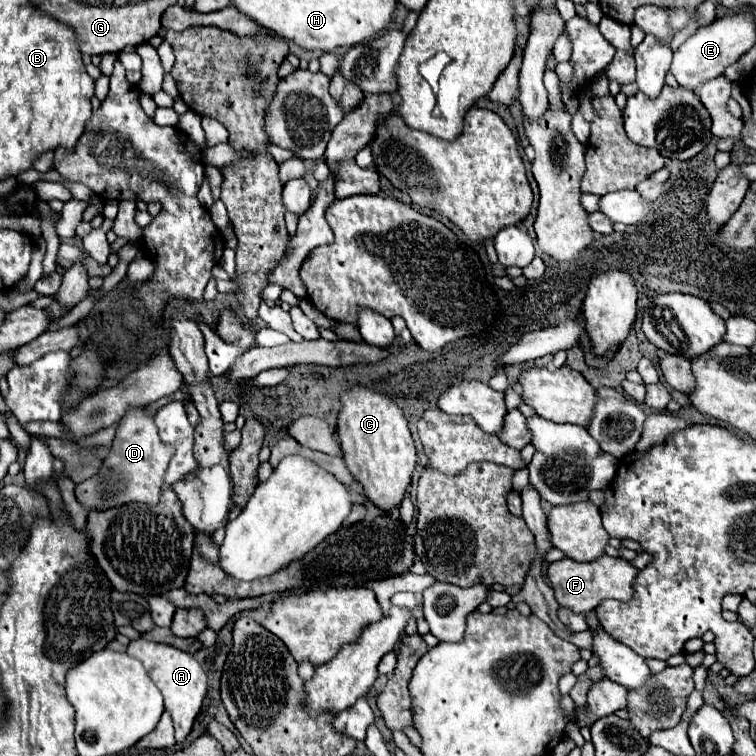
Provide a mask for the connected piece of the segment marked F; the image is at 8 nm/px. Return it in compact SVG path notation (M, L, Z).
M601 555L599 559L595 559L595 563L579 563L579 561L571 561L569 557L549 563L547 569L547 577L553 585L555 591L555 599L559 601L561 607L569 607L575 613L589 613L593 609L597 609L597 605L605 599L615 599L615 601L631 601L633 597L633 581L639 575L639 569L633 567L629 561L621 559L621 557L609 557L609 555Z

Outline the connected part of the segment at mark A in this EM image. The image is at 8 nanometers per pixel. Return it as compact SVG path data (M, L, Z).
M143 637L137 641L131 641L127 647L127 653L131 657L139 659L147 667L151 679L155 681L155 685L161 689L161 693L165 697L165 711L169 711L173 717L175 741L177 743L185 741L185 737L189 735L189 731L193 727L197 713L201 711L203 699L207 695L207 673L205 673L203 665L193 655L189 655L189 653L185 653L173 645L147 641Z

